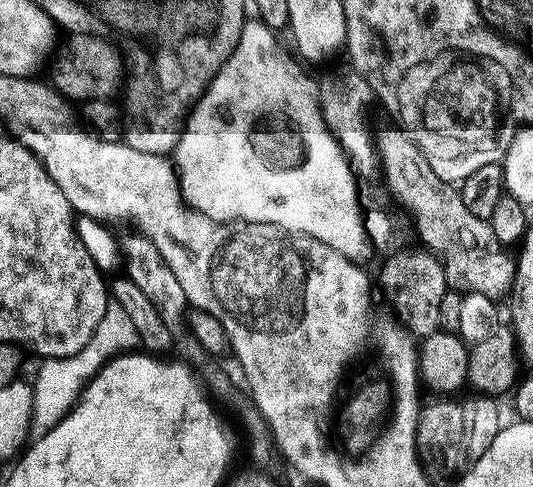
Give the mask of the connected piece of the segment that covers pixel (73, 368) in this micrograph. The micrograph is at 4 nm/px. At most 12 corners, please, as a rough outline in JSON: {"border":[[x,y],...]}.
{"border":[[109,301],[78,353],[44,358],[31,383],[31,437],[58,425],[106,363],[135,351],[133,321]]}

